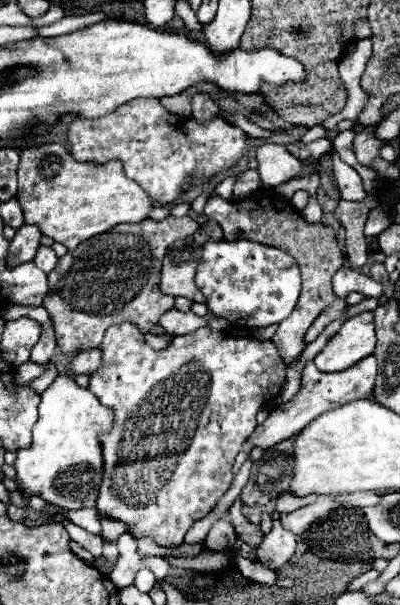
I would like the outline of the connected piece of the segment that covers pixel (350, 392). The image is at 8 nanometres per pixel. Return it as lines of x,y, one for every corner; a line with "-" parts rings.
368,355
366,359
358,361
356,365
348,367
340,373
320,373
316,369
316,365
310,363
302,373
300,391
288,403
274,407
270,411
268,419
256,427
256,431
246,439
246,443
252,443
254,447
268,449
284,439
290,439
292,435
302,431
308,423
312,423
318,415
322,415
330,409
336,409
338,405
350,403
354,399
364,399
370,393
370,389
374,387
374,379
376,379
376,357
374,355

